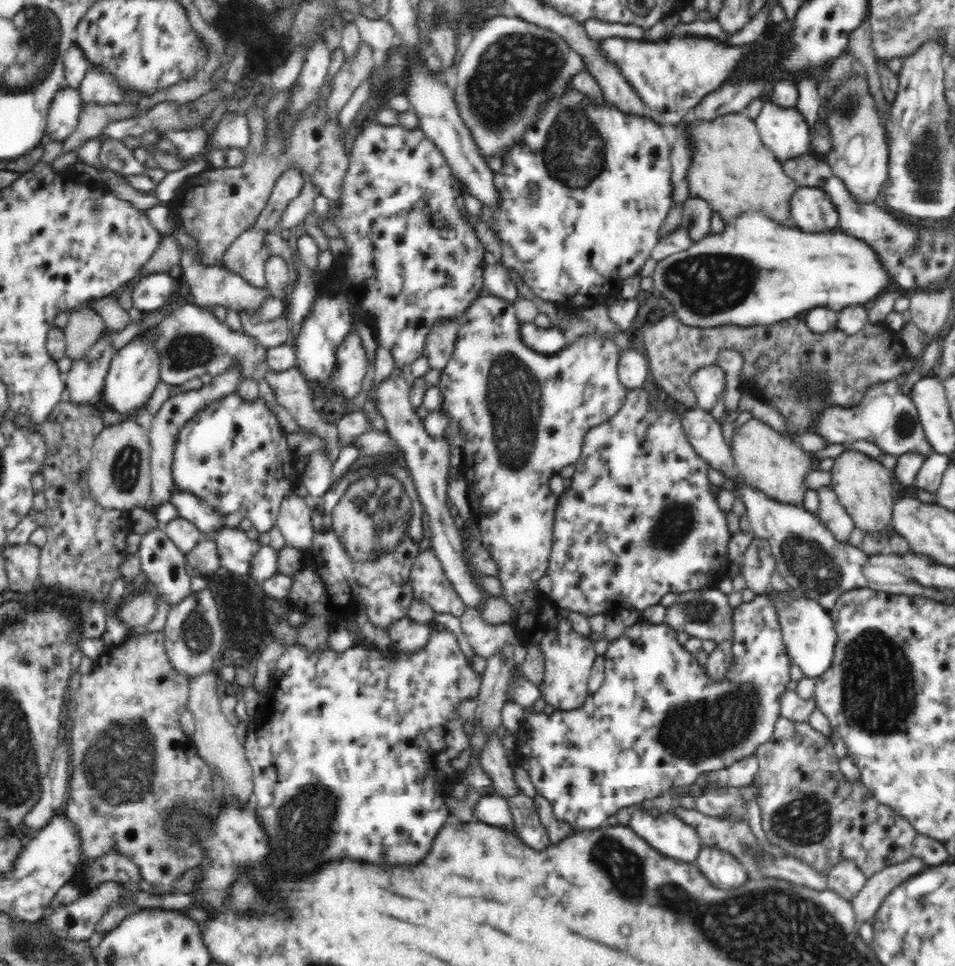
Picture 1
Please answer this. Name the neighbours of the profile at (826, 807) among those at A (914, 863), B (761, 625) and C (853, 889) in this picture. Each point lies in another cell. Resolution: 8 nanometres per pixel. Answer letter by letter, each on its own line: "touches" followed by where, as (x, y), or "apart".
A: touches (889, 865)
B: touches (770, 738)
C: touches (853, 862)

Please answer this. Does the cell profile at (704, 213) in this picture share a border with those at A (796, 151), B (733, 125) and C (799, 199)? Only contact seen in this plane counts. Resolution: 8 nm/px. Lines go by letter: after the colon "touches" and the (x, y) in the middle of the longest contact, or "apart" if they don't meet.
A: apart
B: touches (705, 201)
C: apart

